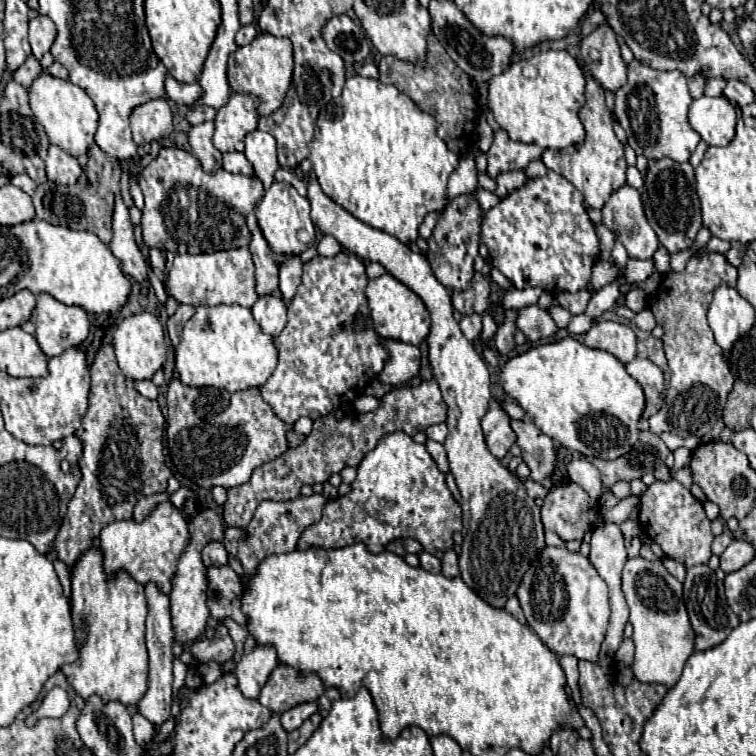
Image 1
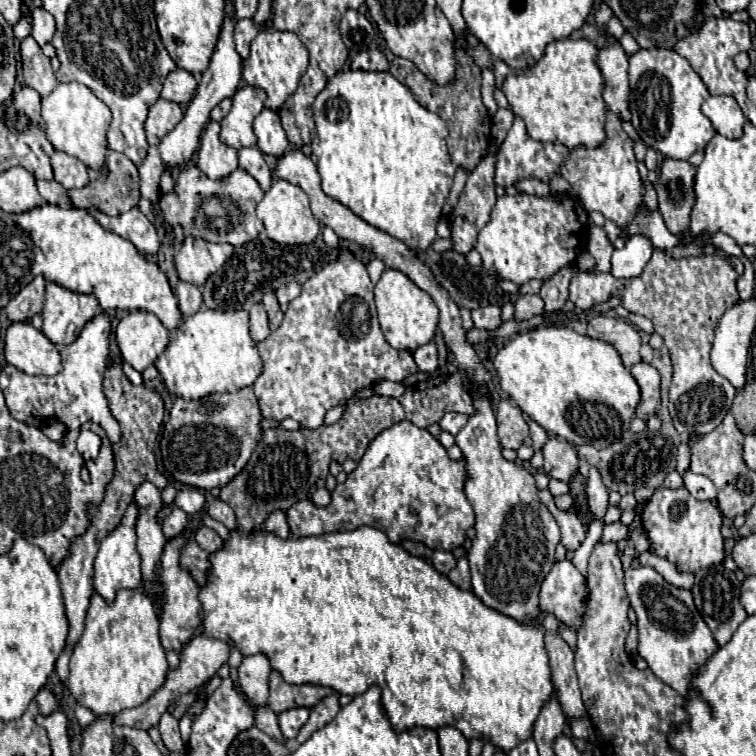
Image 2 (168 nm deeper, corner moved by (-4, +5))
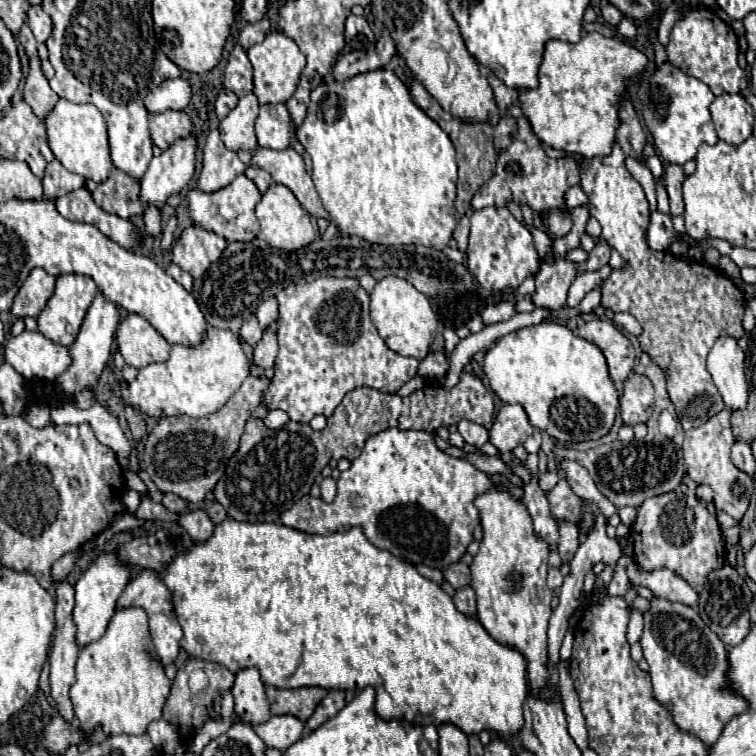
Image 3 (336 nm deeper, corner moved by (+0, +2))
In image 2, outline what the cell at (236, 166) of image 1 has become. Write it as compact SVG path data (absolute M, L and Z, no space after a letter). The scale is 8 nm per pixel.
M250 146L250 148L240 148L238 150L238 166L242 170L246 170L252 178L256 178L256 182L260 184L260 188L266 192L270 188L270 182L272 182L272 176L270 176L270 170L264 162L264 156L262 152L256 148L256 146Z

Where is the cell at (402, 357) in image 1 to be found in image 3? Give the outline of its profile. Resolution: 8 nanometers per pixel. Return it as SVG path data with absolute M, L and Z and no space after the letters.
M430 353L420 361L420 377L444 377L450 369L450 361L444 353Z

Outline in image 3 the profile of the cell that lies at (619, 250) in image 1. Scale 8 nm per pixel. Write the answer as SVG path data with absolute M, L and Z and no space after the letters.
M614 143L612 153L608 157L596 157L596 159L584 159L580 171L582 171L582 183L580 187L588 193L588 205L590 215L598 219L602 233L601 238L608 241L611 248L622 253L622 259L626 265L622 269L612 269L610 277L604 281L602 287L601 305L610 307L612 311L626 311L638 319L642 325L642 333L638 335L640 347L644 353L650 355L650 359L662 368L666 373L667 391L676 407L676 413L680 417L682 427L694 429L708 421L712 415L724 409L724 403L720 399L720 393L716 391L712 377L706 371L706 355L710 347L714 345L716 337L720 335L732 335L734 339L748 337L748 333L742 327L742 315L744 315L744 295L740 289L722 275L718 269L708 267L704 263L678 259L672 253L652 251L646 241L646 229L650 219L648 199L644 195L644 189L624 167L624 151L618 143Z

